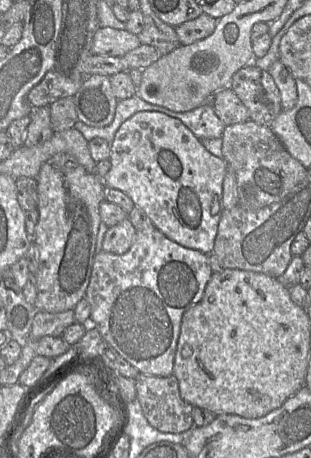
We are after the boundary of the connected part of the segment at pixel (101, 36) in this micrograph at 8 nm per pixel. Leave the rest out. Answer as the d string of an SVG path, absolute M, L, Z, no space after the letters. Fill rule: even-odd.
M100 27L93 38L92 53L94 55L123 57L141 45L137 35L126 29Z

